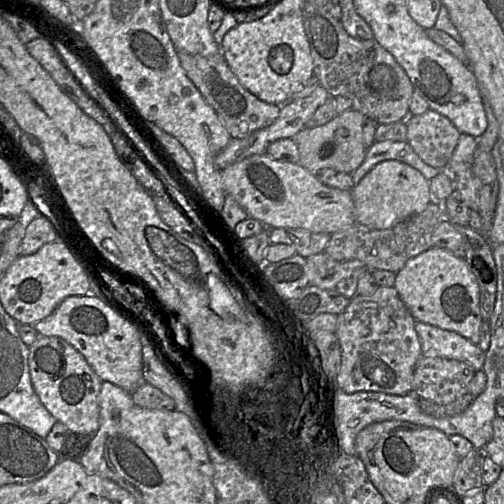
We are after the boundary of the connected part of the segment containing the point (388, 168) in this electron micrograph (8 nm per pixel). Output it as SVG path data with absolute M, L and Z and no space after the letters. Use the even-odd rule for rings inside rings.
M385 160L378 163L351 190L356 223L385 230L420 214L433 201L429 181L403 162Z

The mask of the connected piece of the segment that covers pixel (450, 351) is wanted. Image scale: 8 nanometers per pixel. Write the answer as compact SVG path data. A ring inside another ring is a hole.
M421 322L415 323L415 331L421 343L422 355L427 357L442 357L452 360L458 360L469 364L475 371L483 369L485 352L480 349L479 345L473 344L458 333L443 330Z

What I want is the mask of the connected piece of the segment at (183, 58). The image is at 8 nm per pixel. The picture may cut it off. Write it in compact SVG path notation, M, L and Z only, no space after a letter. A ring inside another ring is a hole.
M221 51L210 56L177 53L186 75L214 109L231 138L245 138L252 132L271 125L277 119L281 105L266 103L245 89L229 68Z

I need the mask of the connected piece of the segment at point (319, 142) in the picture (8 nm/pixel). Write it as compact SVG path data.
M351 108L324 125L304 127L293 137L299 151L299 164L314 175L323 168L352 174L365 159L367 147L363 140L363 126L366 120L365 115Z

